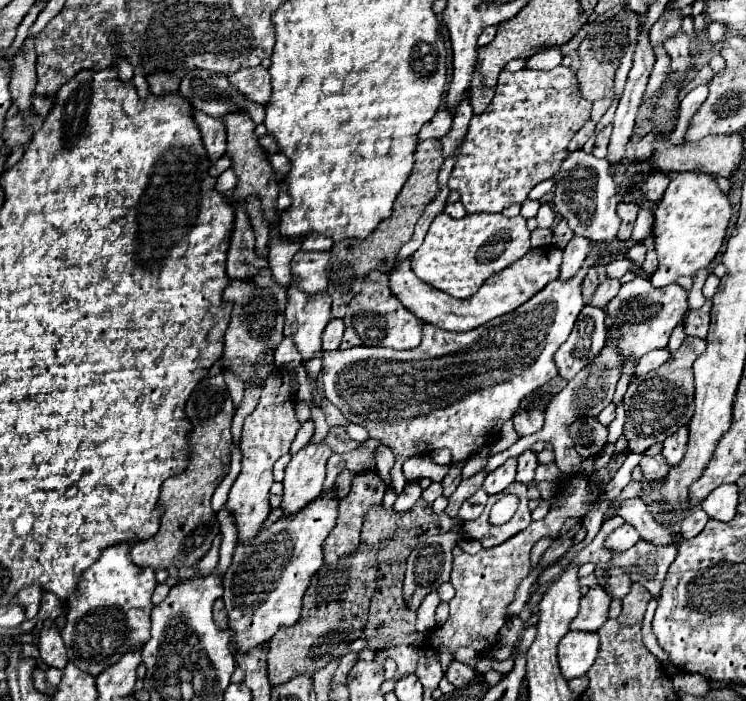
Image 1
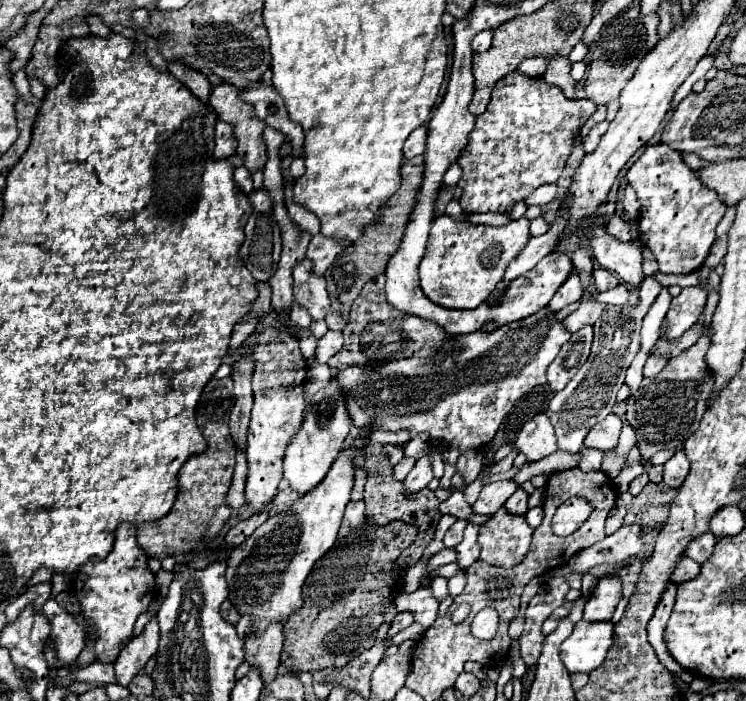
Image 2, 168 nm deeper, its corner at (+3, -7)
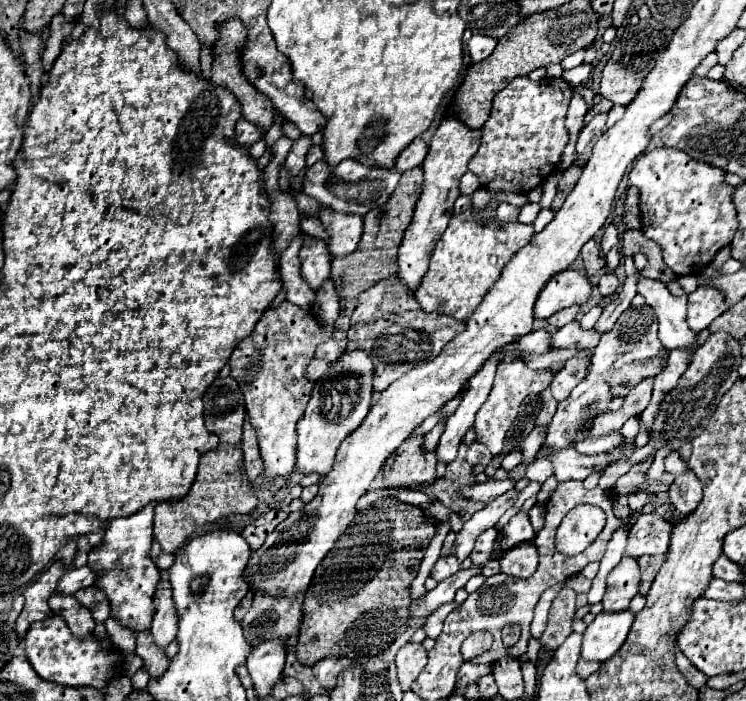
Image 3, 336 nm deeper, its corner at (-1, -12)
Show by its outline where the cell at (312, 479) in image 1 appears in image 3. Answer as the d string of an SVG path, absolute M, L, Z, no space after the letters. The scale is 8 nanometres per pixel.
M354 350L350 354L342 354L316 382L308 408L302 420L296 424L296 470L300 474L326 476L332 470L336 448L342 444L344 436L352 432L352 428L360 426L360 420L364 420L368 408L372 406L372 370L374 364L370 356L362 350Z

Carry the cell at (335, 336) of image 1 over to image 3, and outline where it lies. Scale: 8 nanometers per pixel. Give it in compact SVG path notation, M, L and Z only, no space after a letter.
M330 338L328 342L320 344L316 348L316 358L322 358L322 360L338 360L342 354L346 352L346 340L336 340L336 338Z

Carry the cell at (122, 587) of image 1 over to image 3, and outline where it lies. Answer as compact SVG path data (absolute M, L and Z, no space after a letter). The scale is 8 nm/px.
M148 504L146 508L128 518L112 520L102 544L92 548L92 552L88 554L88 566L96 574L94 588L102 590L110 600L112 618L132 632L150 630L154 616L152 598L160 582L160 570L150 558L152 518L154 518L154 504Z

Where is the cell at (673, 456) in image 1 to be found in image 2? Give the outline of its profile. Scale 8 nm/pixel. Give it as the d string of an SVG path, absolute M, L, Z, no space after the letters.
M676 451L676 455L664 465L664 485L666 487L682 487L686 475L690 471L690 463L684 451Z

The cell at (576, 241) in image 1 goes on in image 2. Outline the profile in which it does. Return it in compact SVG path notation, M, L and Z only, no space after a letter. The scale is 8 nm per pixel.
M572 271L572 275L566 279L566 283L560 287L560 291L552 297L552 301L550 301L550 311L560 311L560 309L564 309L566 305L570 305L570 303L576 303L576 301L580 301L582 299L582 295L584 295L584 289L582 289L582 283L580 283L580 279L578 279L578 275L576 275L576 271Z

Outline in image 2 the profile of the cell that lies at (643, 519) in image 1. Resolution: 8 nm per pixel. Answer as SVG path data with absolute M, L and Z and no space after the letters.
M684 555L684 559L680 559L680 563L676 565L676 571L672 573L672 581L674 583L684 583L684 581L690 581L690 579L696 579L700 573L700 563L688 559Z

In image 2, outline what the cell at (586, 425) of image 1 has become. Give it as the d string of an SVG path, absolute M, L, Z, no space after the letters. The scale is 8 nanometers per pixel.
M582 449L582 459L580 459L580 469L582 471L596 471L600 469L600 463L602 463L602 457L604 453L598 451L598 449Z

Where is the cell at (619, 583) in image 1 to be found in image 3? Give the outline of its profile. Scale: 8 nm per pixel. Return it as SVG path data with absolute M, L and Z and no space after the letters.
M642 556L642 558L638 558L640 574L642 574L642 580L640 580L640 594L642 596L648 594L650 584L652 584L656 572L660 570L662 562L664 562L664 556Z

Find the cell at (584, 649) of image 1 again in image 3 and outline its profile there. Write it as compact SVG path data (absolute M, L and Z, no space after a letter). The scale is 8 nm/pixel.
M628 610L616 614L600 612L582 634L580 658L592 662L604 662L610 656L614 656L624 644L632 620L634 614L630 614Z

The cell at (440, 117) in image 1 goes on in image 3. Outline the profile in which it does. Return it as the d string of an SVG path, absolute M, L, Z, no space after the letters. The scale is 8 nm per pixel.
M416 138L408 148L404 148L402 156L398 156L396 160L396 170L398 172L406 172L410 168L416 168L424 162L426 158L426 152L428 152L428 146L424 144L422 138Z

